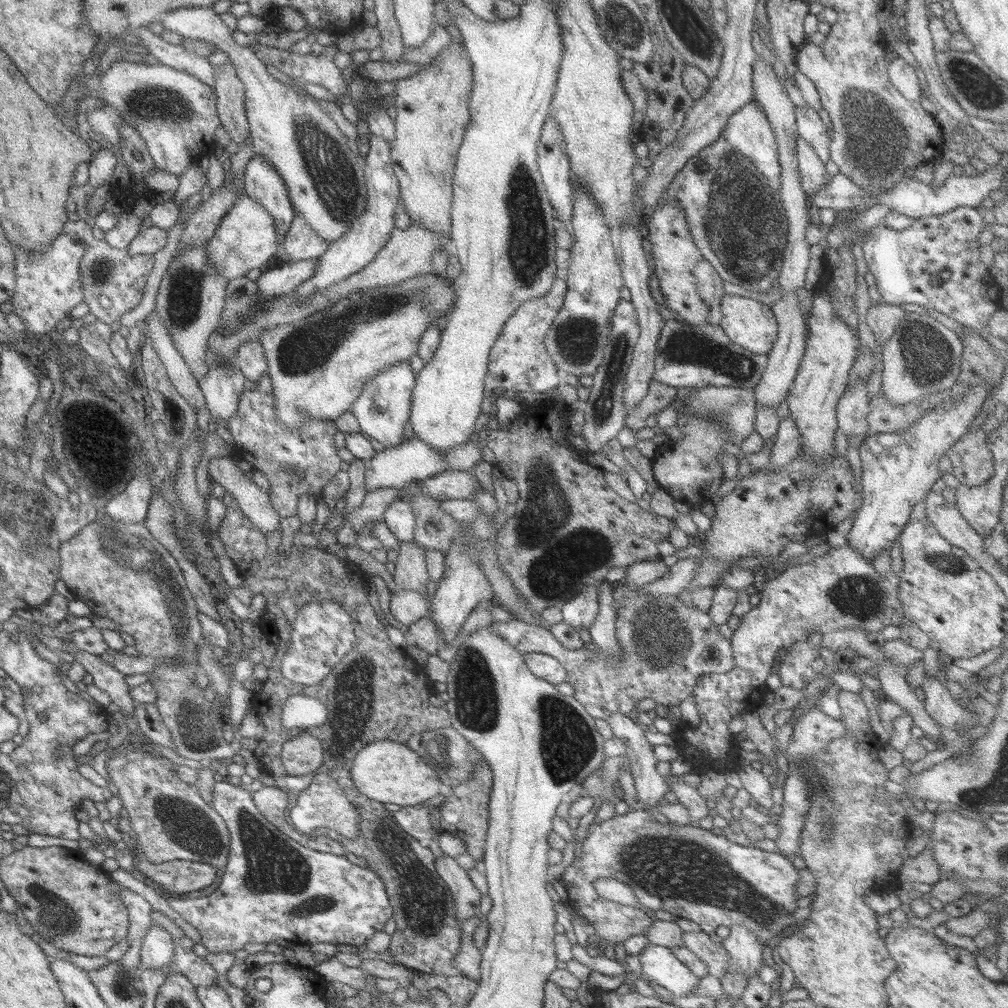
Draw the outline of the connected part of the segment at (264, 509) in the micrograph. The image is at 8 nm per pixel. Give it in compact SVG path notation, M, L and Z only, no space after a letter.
M234 455L211 457L207 465L208 479L219 484L236 502L243 516L267 537L278 527L280 516L271 506L267 494L235 465Z

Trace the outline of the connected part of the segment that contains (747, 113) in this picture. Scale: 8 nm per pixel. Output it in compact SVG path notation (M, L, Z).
M750 101L741 106L739 110L733 111L733 114L729 115L729 118L726 120L725 125L719 133L719 137L715 139L711 144L705 145L705 148L702 148L686 161L683 168L679 170L677 174L673 177L673 180L669 182L665 190L665 196L670 202L674 202L676 207L679 207L683 212L686 226L691 236L693 245L700 251L703 259L714 268L715 273L721 278L721 281L728 282L735 286L741 287L751 293L767 293L770 295L775 290L773 290L773 282L776 282L776 279L779 275L779 270L781 267L781 262L783 259L784 247L786 244L786 221L783 215L783 210L780 206L779 200L779 161L777 156L777 147L775 142L775 137L773 134L773 129L761 108L761 106L756 101Z

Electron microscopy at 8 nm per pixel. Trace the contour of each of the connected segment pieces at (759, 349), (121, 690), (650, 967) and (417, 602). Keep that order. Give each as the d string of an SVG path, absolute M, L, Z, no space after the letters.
M724 294L719 304L719 326L736 346L752 354L767 355L777 333L777 324L767 305Z
M75 651L75 653L71 652L71 656L91 676L92 685L109 695L109 700L119 708L119 712L123 716L132 716L135 703L128 696L129 687L123 681L123 674L119 674L115 668L105 665L97 655Z
M647 944L637 954L637 960L647 982L665 998L691 995L698 984L697 976L664 946Z
M396 590L389 599L389 612L397 624L409 626L428 614L427 598L411 590Z

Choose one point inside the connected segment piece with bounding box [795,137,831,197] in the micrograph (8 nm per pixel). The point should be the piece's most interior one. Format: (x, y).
(812, 174)

